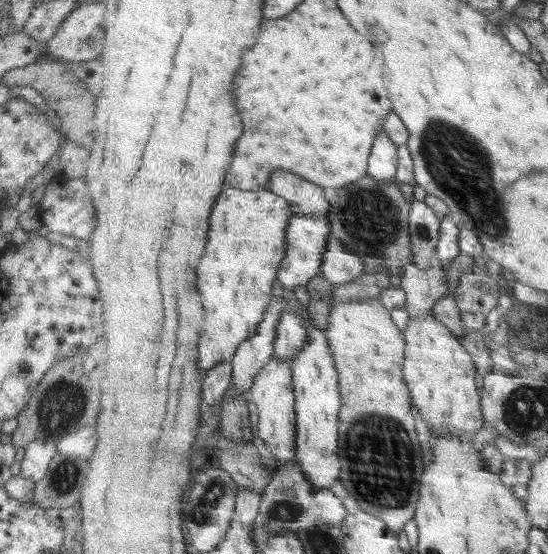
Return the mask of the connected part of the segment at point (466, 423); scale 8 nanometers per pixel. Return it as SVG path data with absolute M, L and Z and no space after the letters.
M435 315L413 317L404 330L407 338L407 357L404 377L413 395L413 409L417 409L428 423L431 433L452 434L473 441L485 427L482 397L475 381L475 359L459 343L458 336Z

